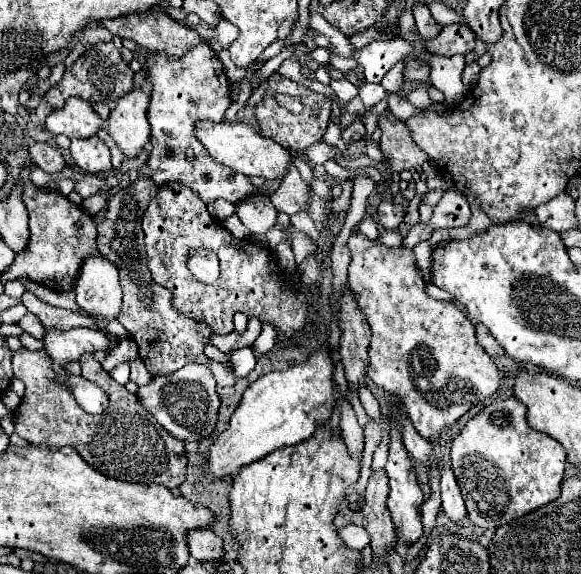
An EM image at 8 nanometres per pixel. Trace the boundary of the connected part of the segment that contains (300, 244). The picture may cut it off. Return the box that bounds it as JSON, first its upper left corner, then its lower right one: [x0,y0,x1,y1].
[290,228,318,265]

